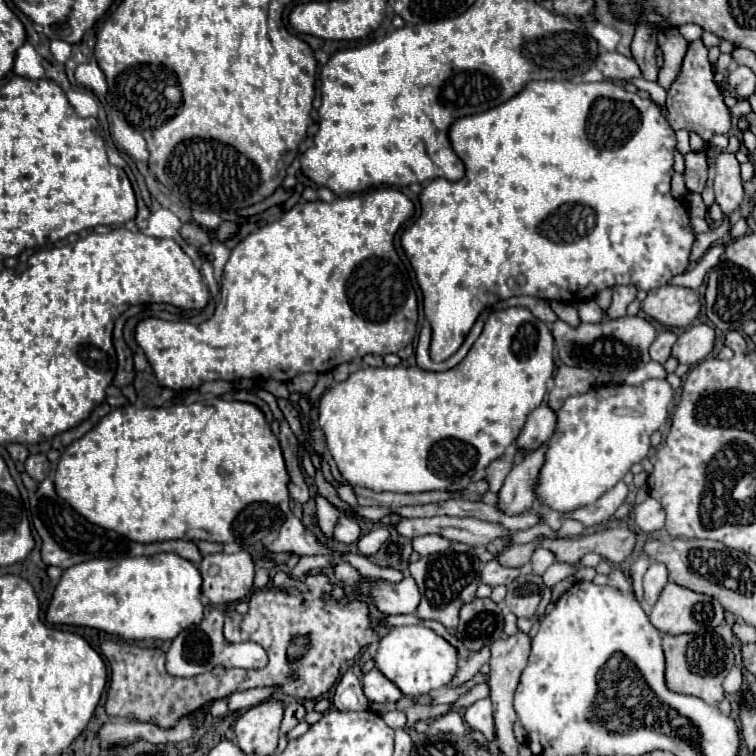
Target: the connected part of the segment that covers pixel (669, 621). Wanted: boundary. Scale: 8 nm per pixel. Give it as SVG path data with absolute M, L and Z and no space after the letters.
M666 583L662 589L662 595L658 597L656 605L650 611L650 623L660 633L698 633L706 627L716 627L724 621L724 607L718 603L718 599L710 599L710 595L698 595L696 591L690 591L688 587L678 587L676 583Z

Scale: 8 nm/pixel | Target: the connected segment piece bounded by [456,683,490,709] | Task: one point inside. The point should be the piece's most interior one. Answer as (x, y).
(480, 691)

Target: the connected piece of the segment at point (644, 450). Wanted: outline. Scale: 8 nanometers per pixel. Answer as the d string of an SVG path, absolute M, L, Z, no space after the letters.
M648 379L640 385L606 385L594 387L584 395L566 399L558 411L558 427L554 437L548 441L546 461L538 475L536 495L538 501L564 513L582 505L594 503L602 493L614 487L630 471L634 463L640 463L650 451L650 435L658 431L668 419L668 405L672 403L674 389L666 379Z

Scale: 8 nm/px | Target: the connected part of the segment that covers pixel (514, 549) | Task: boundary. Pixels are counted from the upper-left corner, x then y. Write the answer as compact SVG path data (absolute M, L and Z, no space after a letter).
M538 539L532 543L526 543L526 545L510 543L510 547L502 547L502 551L498 553L496 559L504 567L522 567L524 563L530 561L536 547L538 547Z

